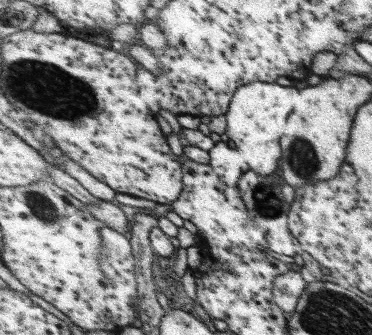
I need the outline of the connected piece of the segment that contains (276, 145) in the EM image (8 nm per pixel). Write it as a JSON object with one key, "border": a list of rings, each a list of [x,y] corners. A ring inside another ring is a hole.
{"border":[[[253,82],[238,87],[231,101],[229,112],[225,114],[228,120],[226,136],[235,142],[239,152],[245,152],[249,158],[249,168],[261,176],[271,176],[280,171],[280,160],[283,156],[281,137],[286,125],[287,114],[292,114],[301,98],[299,88],[281,86],[277,83]],[[285,114],[285,118],[283,118]]]}

